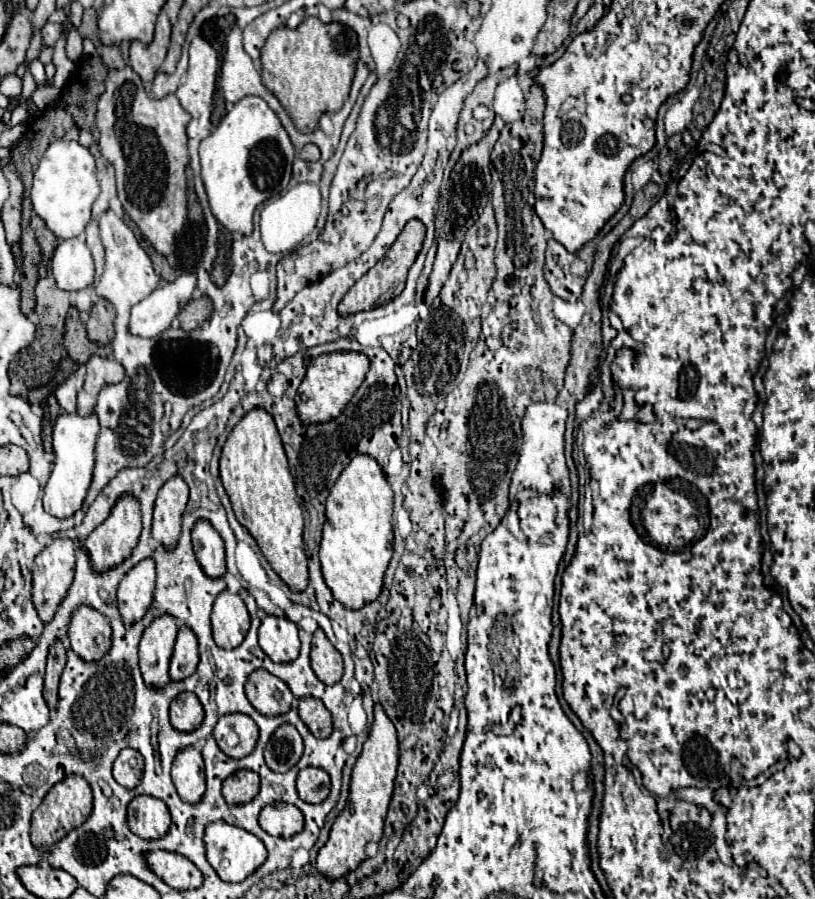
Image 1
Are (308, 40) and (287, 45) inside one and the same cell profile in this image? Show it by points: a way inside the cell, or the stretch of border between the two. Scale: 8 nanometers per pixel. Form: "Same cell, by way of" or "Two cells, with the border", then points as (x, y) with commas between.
Same cell, by way of (298, 44)

